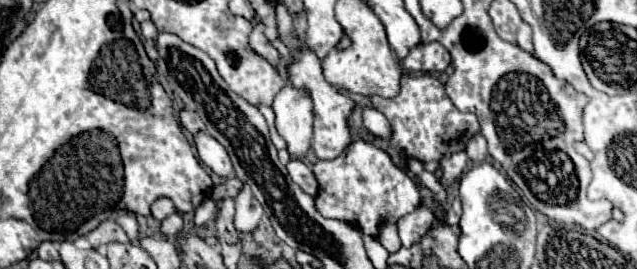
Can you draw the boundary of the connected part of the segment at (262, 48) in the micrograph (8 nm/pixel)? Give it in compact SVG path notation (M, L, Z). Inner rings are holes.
M258 20L256 24L254 24L254 30L252 30L252 34L250 34L250 46L260 54L260 56L264 56L270 64L278 64L278 60L280 60L280 54L278 54L278 50L268 42L268 38L264 36L264 24Z

